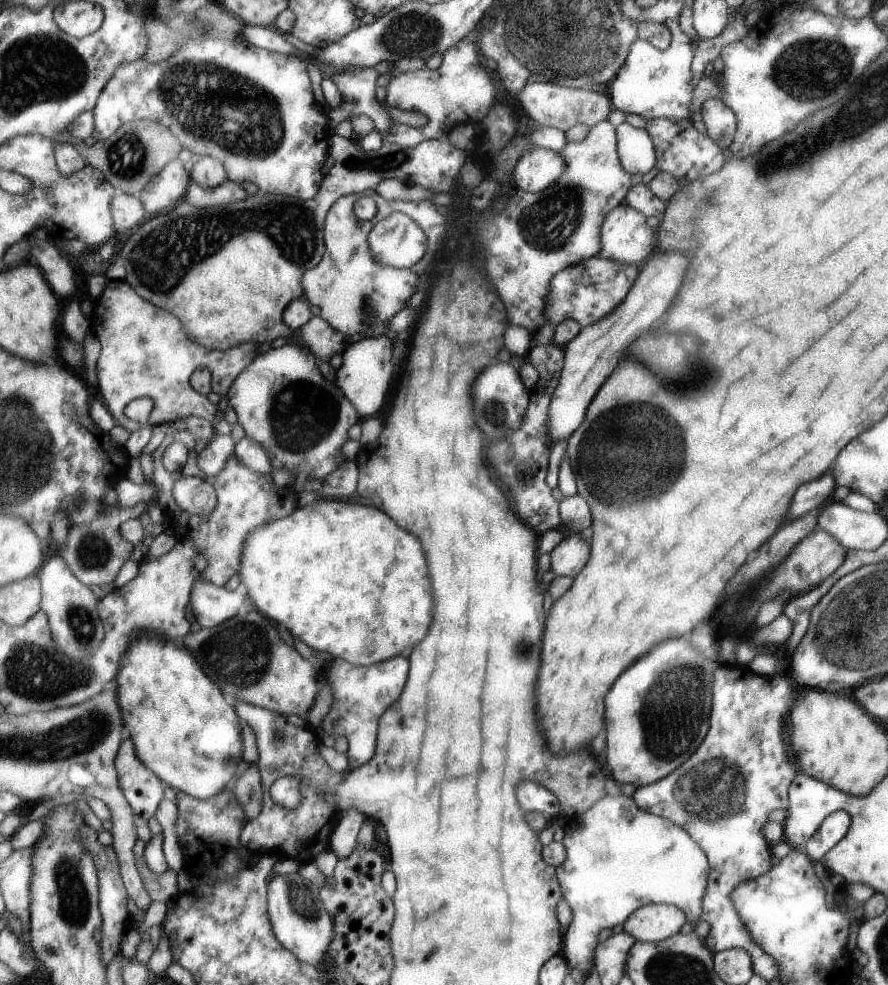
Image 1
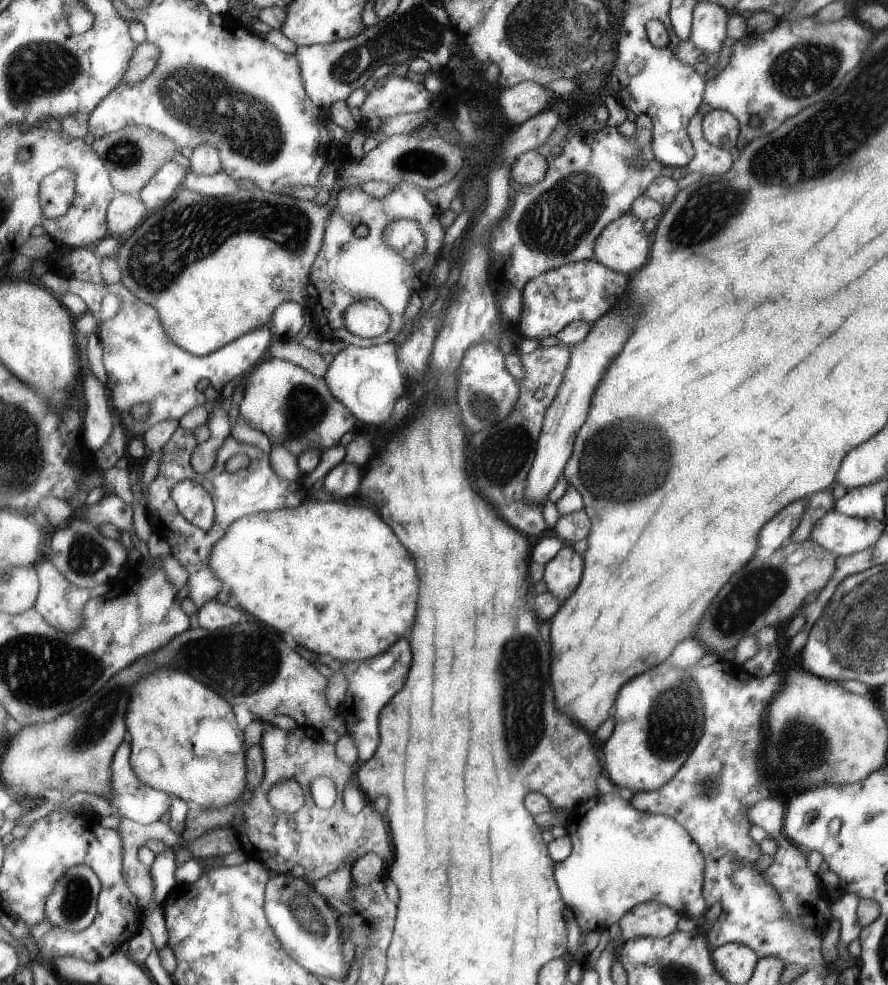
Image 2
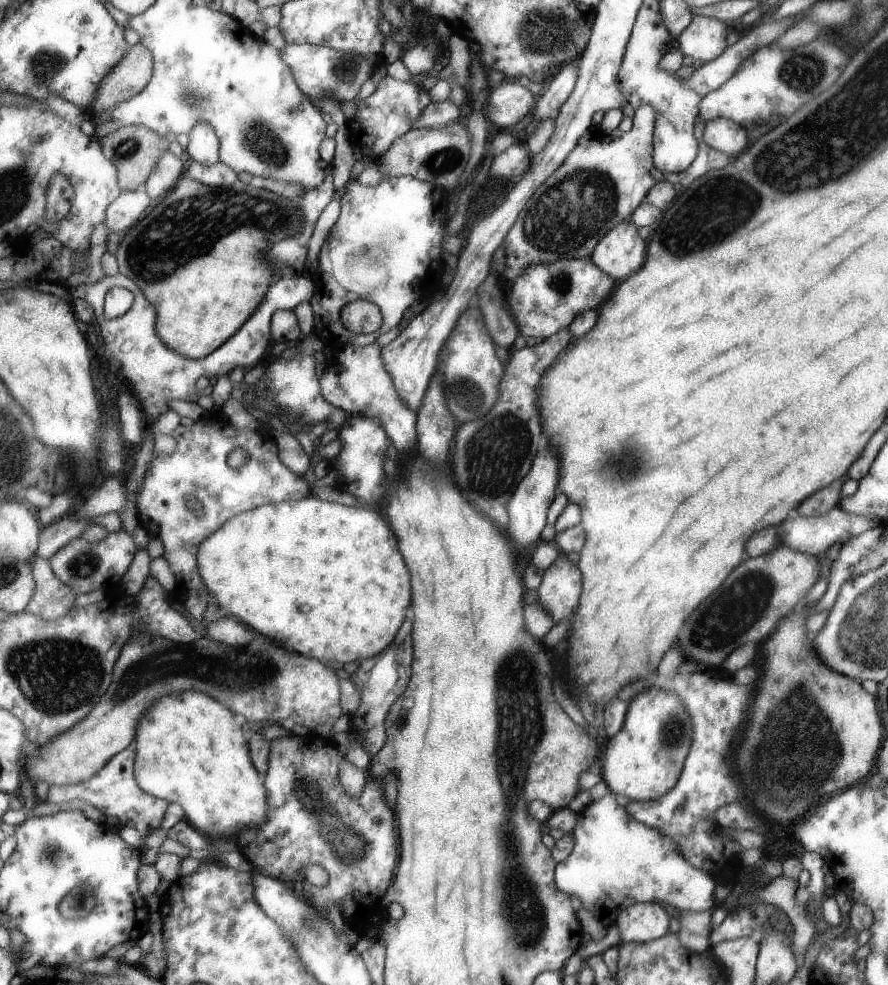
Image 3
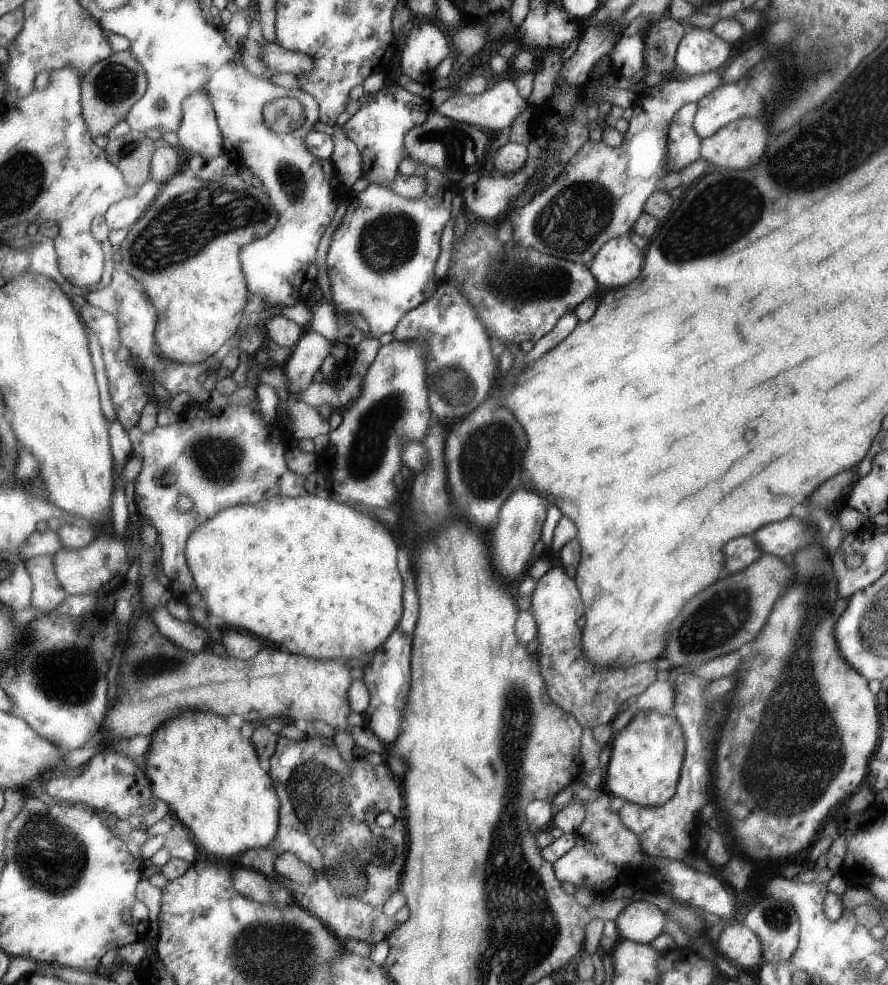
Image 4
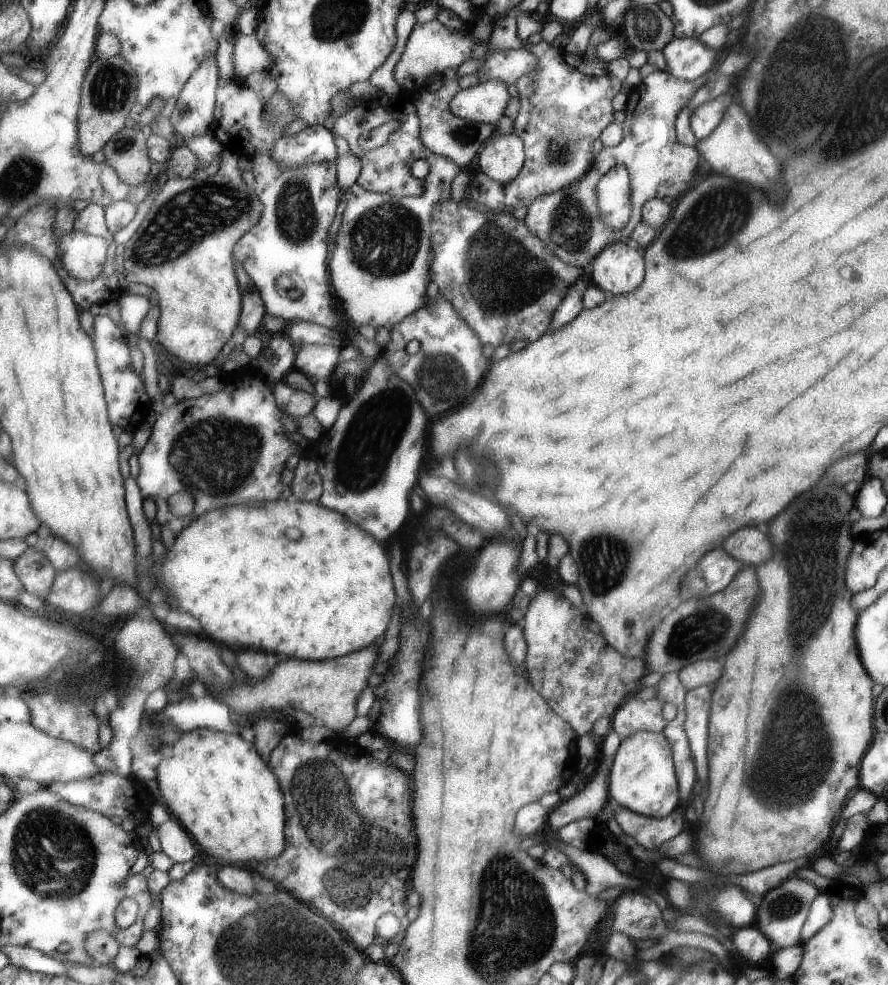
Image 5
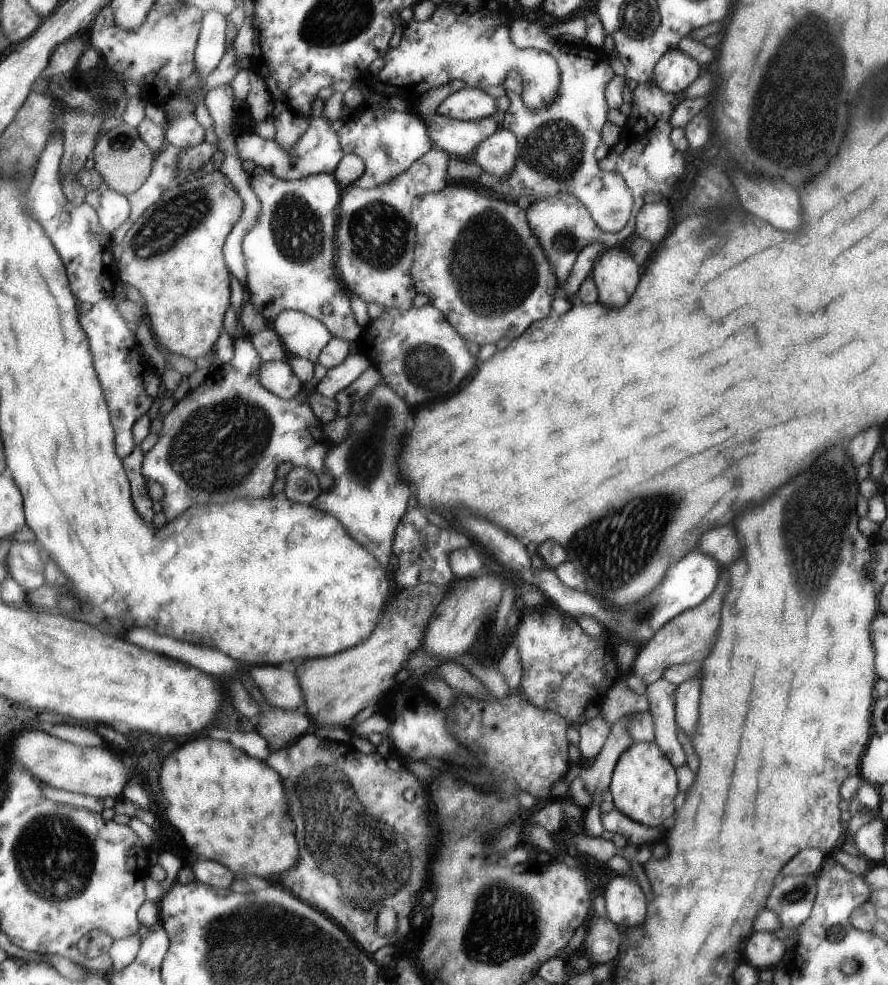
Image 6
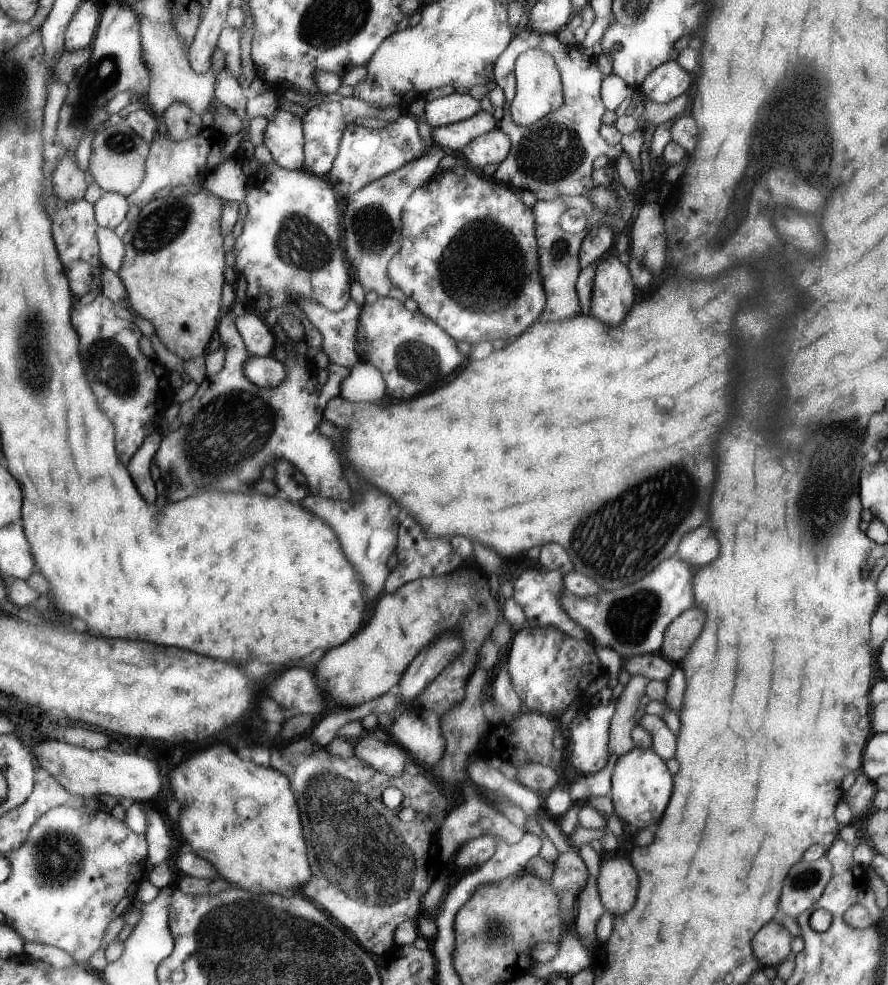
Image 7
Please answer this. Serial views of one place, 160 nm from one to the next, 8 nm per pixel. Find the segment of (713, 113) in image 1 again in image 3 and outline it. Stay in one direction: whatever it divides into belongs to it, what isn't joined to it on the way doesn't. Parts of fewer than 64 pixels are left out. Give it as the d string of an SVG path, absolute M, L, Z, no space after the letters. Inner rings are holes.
M713 117L705 123L703 142L733 158L743 153L751 140L749 133L741 124L727 117Z

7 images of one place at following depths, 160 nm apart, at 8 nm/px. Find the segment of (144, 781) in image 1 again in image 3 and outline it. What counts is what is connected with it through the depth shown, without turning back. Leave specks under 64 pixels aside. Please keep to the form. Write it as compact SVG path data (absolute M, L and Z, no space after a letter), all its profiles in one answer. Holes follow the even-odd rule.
M137 741L125 747L119 754L116 754L97 774L94 774L88 781L74 785L50 785L47 800L51 802L69 802L69 800L83 799L90 802L107 816L116 816L121 824L133 827L141 835L148 835L161 826L165 812L170 810L168 800L149 794L139 786L135 778Z

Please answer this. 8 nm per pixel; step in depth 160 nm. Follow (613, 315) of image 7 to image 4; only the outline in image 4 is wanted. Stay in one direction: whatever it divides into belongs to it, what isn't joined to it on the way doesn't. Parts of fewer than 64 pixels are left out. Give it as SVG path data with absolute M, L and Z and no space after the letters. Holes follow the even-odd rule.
M625 234L605 242L585 265L603 288L618 289L639 277L641 262L641 250Z

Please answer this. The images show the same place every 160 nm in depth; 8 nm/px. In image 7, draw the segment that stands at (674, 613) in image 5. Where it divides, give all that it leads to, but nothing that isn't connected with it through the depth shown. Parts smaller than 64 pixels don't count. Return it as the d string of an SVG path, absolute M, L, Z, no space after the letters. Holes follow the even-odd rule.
M695 606L681 612L663 632L658 653L673 664L678 664L687 654L693 640L699 636L703 622L705 622L705 614ZM630 676L620 696L616 698L615 710L609 724L609 753L618 757L629 753L635 747L631 733L636 726L635 712L639 699L645 695L645 684L648 680L643 676Z

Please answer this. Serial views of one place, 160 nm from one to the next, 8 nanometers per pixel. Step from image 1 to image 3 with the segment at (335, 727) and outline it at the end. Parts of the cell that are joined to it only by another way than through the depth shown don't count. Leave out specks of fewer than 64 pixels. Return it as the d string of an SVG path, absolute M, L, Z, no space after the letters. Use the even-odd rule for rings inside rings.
M413 606L409 608L409 618L401 626L401 634L393 640L393 644L377 656L365 659L359 664L359 668L349 676L355 688L361 692L359 708L350 714L353 730L362 737L362 745L367 752L374 757L387 744L388 732L386 730L386 718L391 706L397 698L401 698L403 692L409 686L411 674L413 674L413 624L415 614Z

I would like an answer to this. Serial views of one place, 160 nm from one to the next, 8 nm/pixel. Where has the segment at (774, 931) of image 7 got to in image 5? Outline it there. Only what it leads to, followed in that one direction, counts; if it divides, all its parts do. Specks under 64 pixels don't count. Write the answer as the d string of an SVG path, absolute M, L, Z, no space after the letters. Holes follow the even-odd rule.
M753 924L737 928L731 938L736 954L749 962L760 962L771 955L774 948L768 938Z

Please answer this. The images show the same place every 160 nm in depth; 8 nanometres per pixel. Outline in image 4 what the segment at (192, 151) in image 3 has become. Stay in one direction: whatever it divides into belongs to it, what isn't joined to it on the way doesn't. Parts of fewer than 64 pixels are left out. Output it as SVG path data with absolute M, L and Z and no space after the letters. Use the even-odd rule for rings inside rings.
M205 91L193 93L182 106L179 143L195 154L218 157L225 153L224 136L212 100Z

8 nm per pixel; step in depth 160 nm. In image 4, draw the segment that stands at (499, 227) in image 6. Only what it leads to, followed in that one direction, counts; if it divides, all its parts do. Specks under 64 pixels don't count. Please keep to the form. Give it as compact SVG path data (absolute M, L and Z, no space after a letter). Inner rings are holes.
M477 220L477 224L469 226L469 230L466 230L461 237L454 237L445 278L446 282L453 283L465 294L496 344L500 342L519 344L524 340L533 342L539 340L565 313L569 310L573 311L580 302L589 298L597 290L598 282L587 265L558 259L537 252L535 249L517 246L513 242L502 244L496 236L496 222Z

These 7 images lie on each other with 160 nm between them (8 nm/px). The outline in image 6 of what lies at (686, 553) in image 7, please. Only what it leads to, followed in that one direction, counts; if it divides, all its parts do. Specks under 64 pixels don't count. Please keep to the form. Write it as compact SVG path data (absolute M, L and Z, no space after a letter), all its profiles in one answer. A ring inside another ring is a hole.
M721 526L721 528L709 530L709 534L701 538L695 550L715 558L719 564L729 564L739 558L739 548L741 546L735 538L733 526Z

